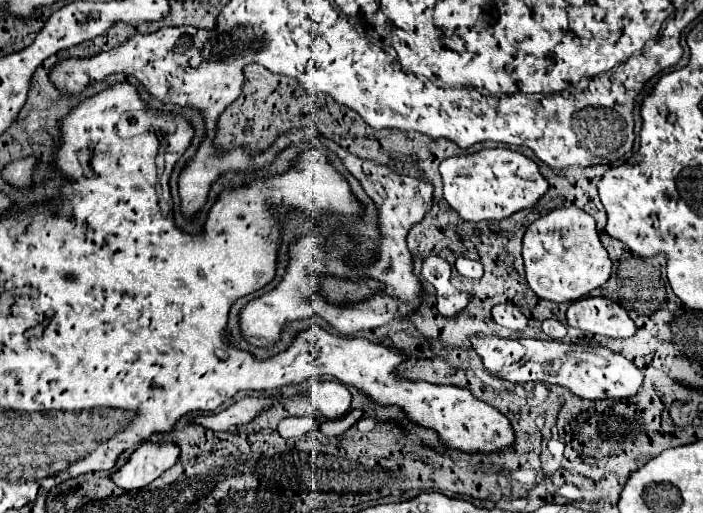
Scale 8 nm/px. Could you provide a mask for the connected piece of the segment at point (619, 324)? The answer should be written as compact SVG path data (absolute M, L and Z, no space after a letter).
M583 297L569 305L567 323L593 335L631 337L637 327L629 313L609 297Z

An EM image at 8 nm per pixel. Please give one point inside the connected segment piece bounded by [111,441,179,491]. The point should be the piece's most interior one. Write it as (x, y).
(151, 459)

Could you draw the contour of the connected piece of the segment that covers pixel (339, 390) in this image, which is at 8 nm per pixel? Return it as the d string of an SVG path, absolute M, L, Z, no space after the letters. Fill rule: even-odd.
M313 377L309 381L303 397L309 399L327 419L343 417L345 411L349 411L349 405L353 399L351 391L341 381L335 381L335 379L329 381L329 379L319 379L319 377Z

